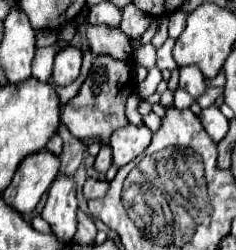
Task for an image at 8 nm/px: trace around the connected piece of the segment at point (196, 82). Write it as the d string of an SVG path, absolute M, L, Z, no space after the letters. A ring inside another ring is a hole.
M185 66L179 70L179 88L189 92L193 98L199 98L207 90L207 80L197 66Z

